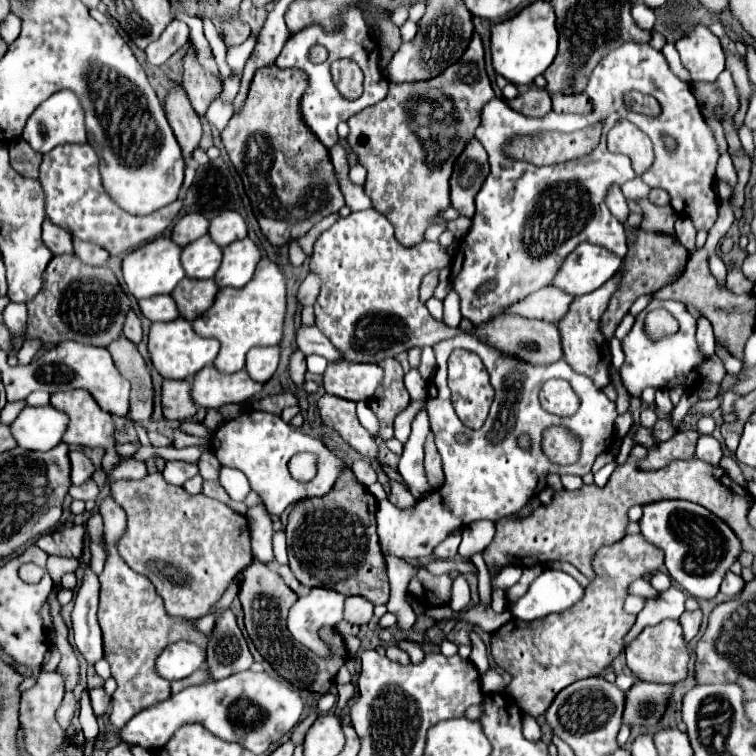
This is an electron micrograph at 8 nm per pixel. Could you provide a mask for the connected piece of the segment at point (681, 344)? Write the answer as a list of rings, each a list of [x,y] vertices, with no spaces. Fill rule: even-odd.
[[[652,300],[638,316],[636,322],[632,326],[632,330],[628,332],[628,336],[622,340],[622,352],[624,352],[624,364],[620,368],[620,376],[622,382],[626,386],[626,390],[632,396],[640,396],[644,388],[654,386],[654,388],[674,388],[674,386],[692,386],[698,380],[698,368],[704,362],[704,356],[700,354],[700,350],[696,348],[696,340],[694,340],[694,332],[696,332],[696,318],[686,310],[686,306],[682,302],[676,300]],[[654,308],[666,308],[670,314],[674,314],[674,318],[680,322],[680,330],[668,338],[662,338],[658,342],[650,342],[644,336],[644,318],[648,314],[648,310]]]

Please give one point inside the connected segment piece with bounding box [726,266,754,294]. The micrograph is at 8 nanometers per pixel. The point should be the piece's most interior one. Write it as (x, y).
(737, 283)

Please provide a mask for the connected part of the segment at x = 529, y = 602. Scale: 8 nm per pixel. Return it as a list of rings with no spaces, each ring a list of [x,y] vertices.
[[[544,570],[530,590],[512,606],[512,616],[536,620],[554,612],[564,612],[584,596],[584,588],[562,570]]]

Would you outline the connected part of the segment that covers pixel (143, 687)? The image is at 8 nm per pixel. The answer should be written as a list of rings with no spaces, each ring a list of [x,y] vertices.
[[[108,496],[100,504],[98,512],[104,520],[104,540],[108,558],[104,570],[100,574],[100,608],[98,608],[98,622],[102,630],[104,642],[104,660],[112,668],[112,676],[118,684],[116,692],[112,694],[112,710],[110,722],[114,728],[124,728],[130,718],[134,718],[140,710],[154,706],[170,696],[170,682],[160,678],[154,670],[154,662],[158,654],[172,642],[186,640],[196,642],[202,650],[206,650],[208,638],[200,630],[196,630],[196,620],[172,618],[166,614],[162,598],[156,594],[152,582],[146,576],[136,574],[124,558],[120,558],[116,550],[116,542],[122,538],[126,530],[126,514],[124,510]]]

